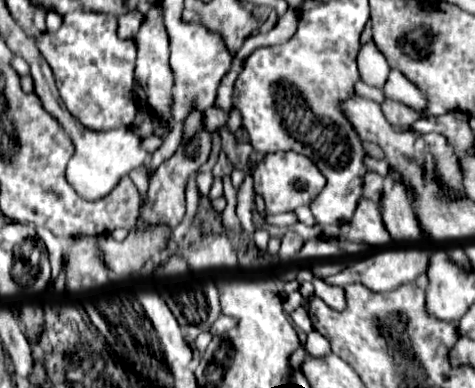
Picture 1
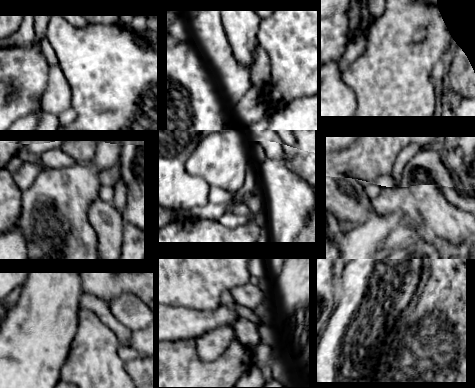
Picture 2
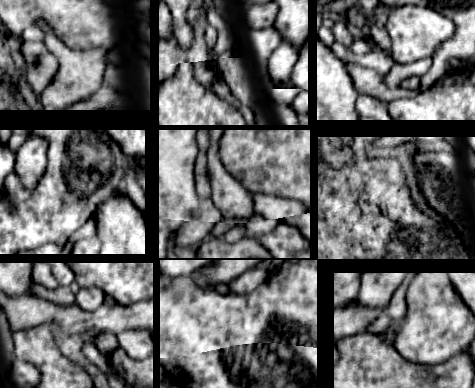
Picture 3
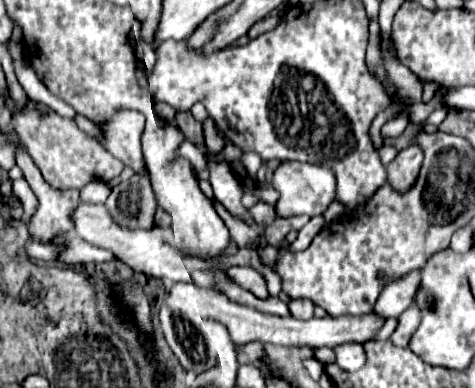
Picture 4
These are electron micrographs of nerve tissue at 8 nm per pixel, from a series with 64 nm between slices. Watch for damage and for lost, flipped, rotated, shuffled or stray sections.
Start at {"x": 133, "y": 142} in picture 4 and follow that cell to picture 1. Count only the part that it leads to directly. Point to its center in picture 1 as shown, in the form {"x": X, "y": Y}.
{"x": 99, "y": 160}

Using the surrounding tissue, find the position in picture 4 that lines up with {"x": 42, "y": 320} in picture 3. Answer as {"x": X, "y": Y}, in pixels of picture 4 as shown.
{"x": 255, "y": 327}

